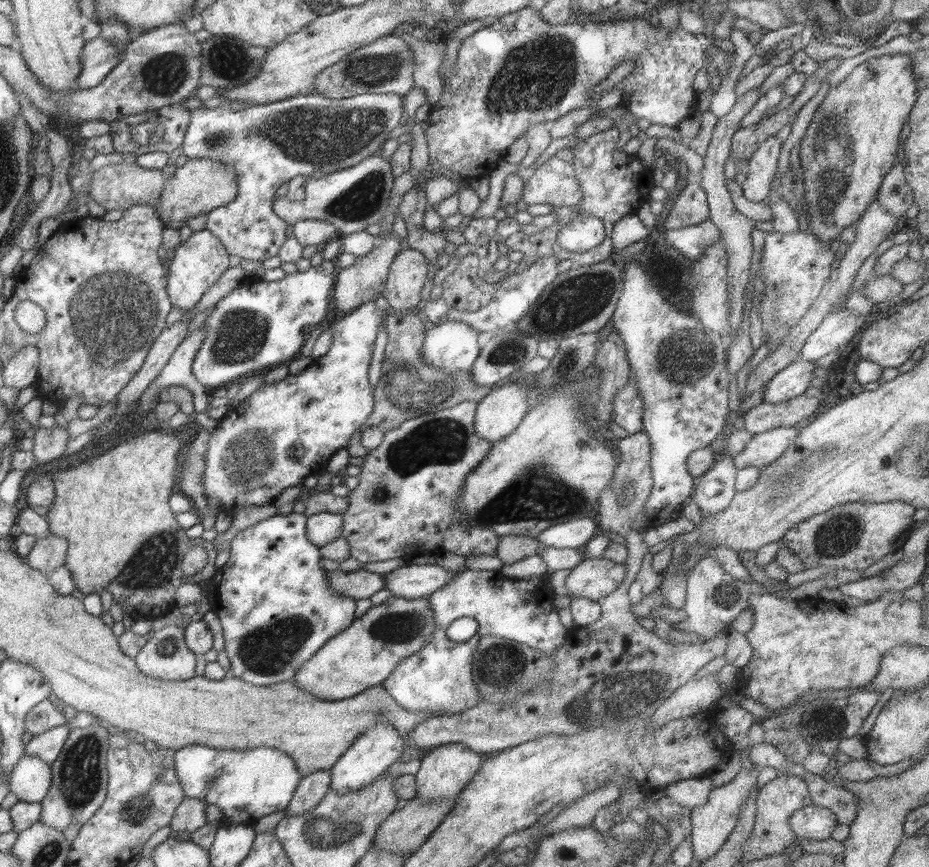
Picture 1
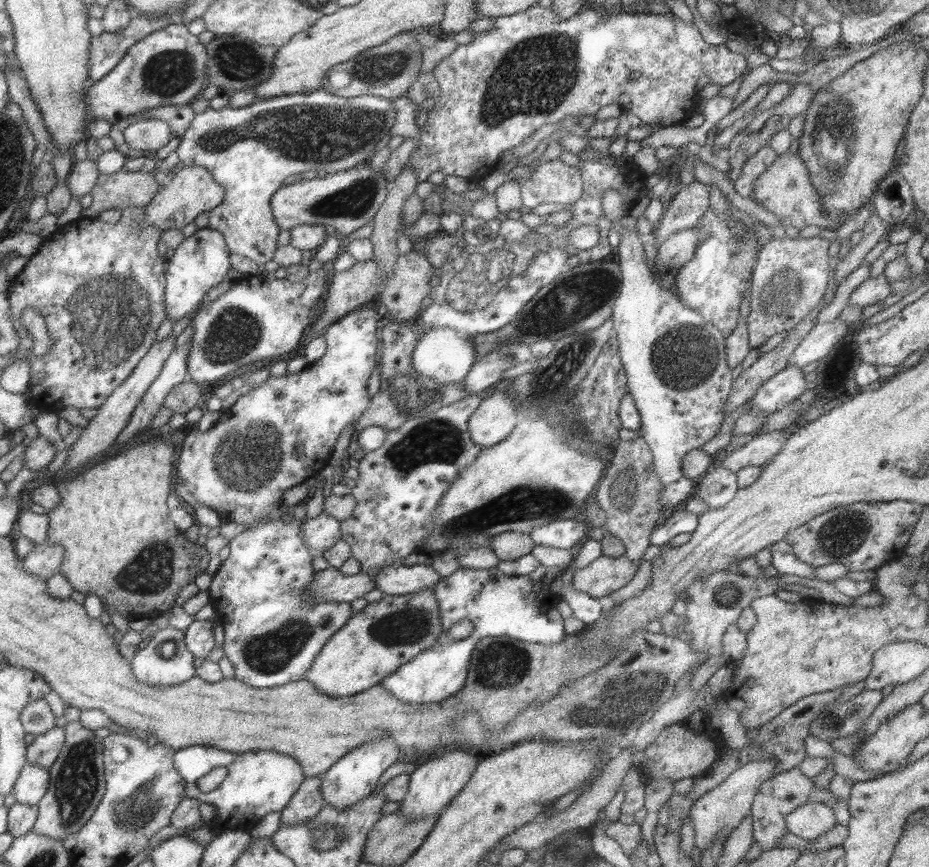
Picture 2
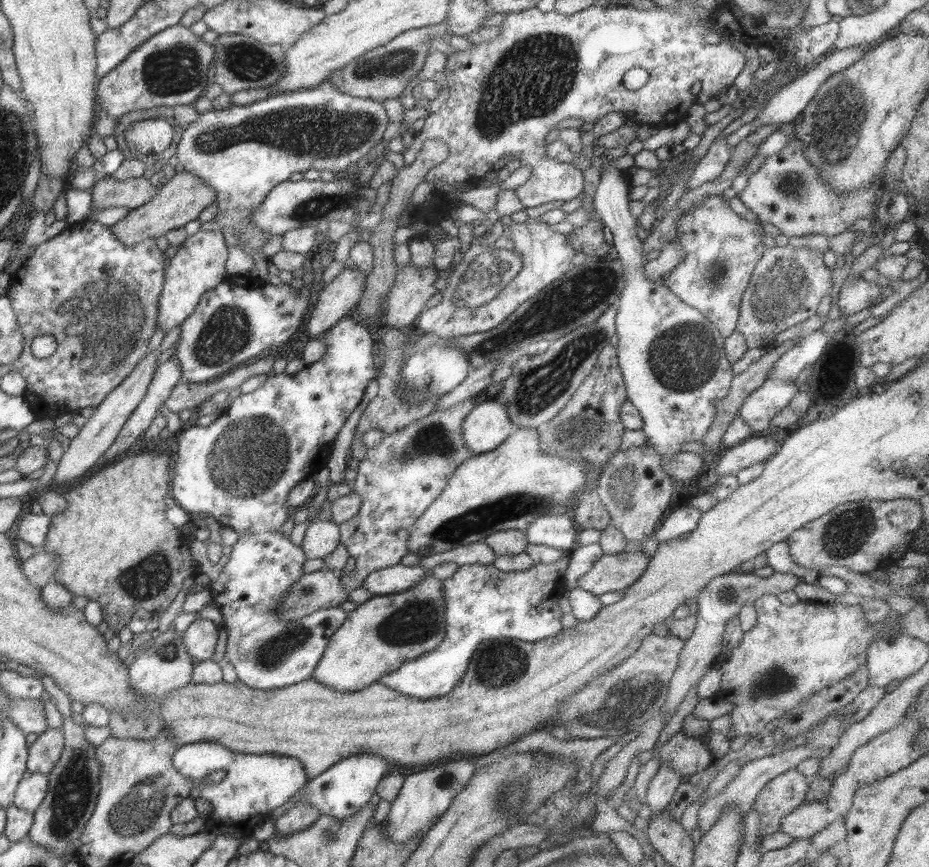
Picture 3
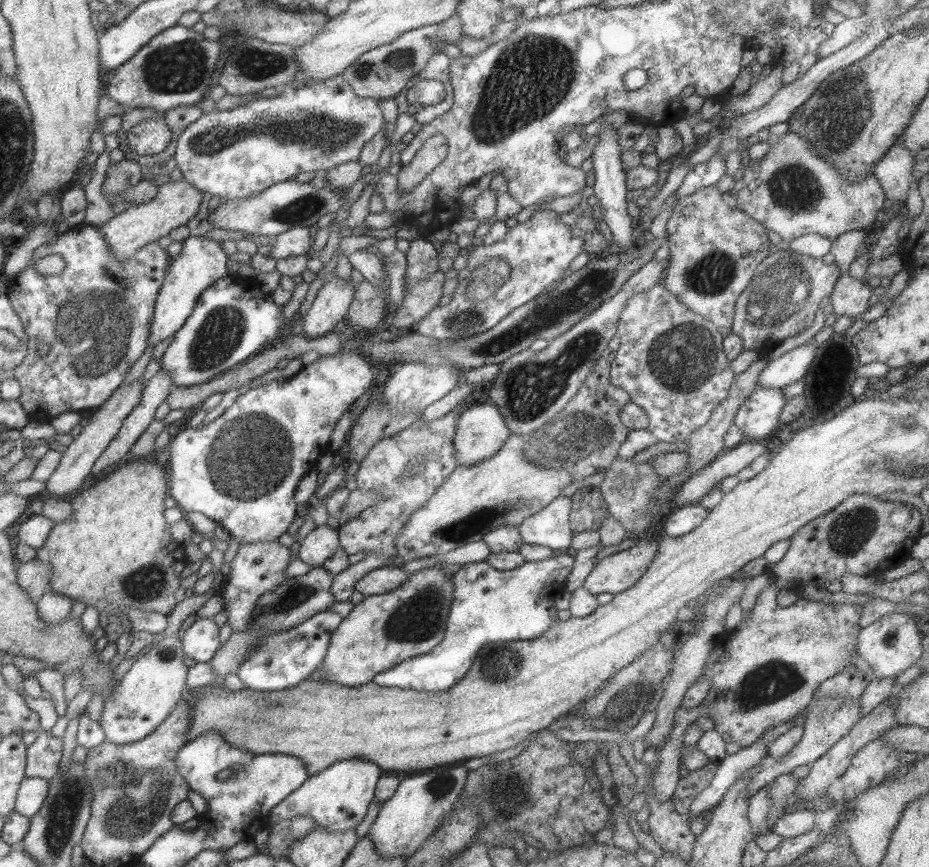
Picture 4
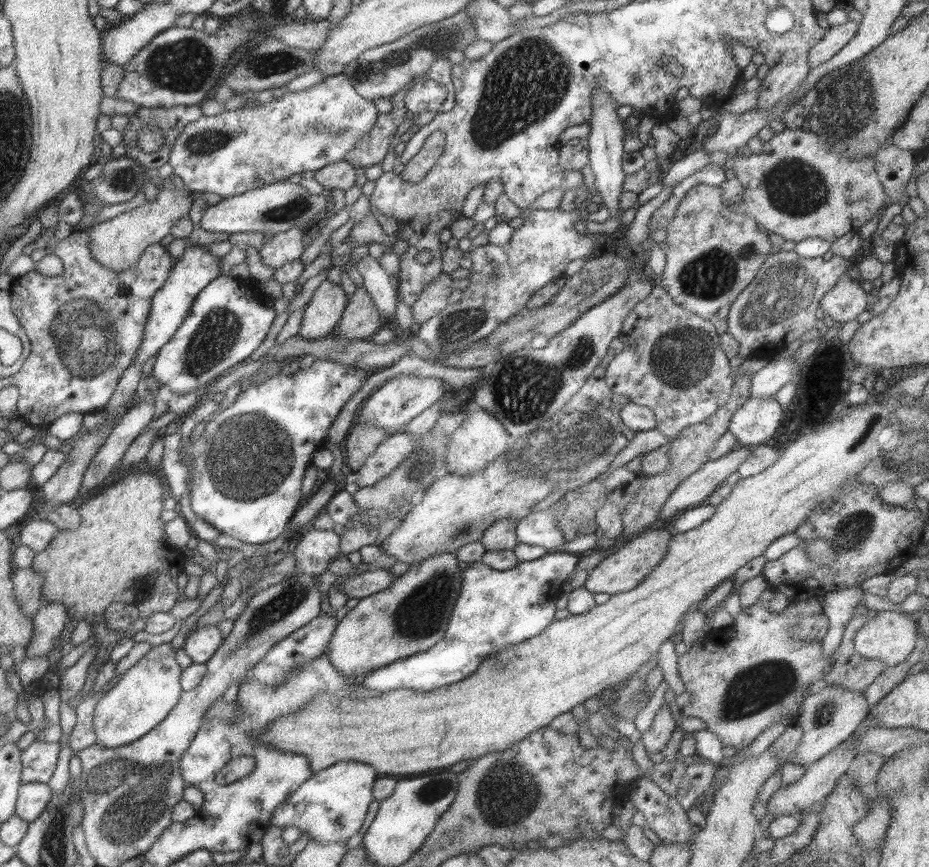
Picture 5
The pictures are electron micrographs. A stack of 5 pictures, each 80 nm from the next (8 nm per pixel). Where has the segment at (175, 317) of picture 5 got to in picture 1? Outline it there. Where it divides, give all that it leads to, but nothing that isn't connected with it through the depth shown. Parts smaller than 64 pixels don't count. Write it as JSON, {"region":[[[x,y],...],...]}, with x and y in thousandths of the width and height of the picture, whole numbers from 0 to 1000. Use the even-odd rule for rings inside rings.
{"region":[[[222,263],[207,266],[207,271],[200,275],[200,279],[194,279],[187,288],[186,299],[178,303],[180,343],[184,354],[205,359],[220,337],[244,311],[247,295],[234,271]]]}

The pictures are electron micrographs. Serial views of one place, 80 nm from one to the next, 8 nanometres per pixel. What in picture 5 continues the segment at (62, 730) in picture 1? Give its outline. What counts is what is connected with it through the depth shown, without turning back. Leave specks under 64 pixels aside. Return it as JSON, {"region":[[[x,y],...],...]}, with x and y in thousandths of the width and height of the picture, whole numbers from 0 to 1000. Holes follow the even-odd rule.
{"region":[[[36,855],[23,866],[22,903],[50,903],[56,895],[64,872],[64,856]]]}

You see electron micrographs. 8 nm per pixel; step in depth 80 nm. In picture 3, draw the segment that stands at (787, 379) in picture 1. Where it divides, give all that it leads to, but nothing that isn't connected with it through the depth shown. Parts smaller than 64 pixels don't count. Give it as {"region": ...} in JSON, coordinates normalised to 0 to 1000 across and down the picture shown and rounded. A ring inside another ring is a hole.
{"region":[[[856,436],[849,439],[823,438],[794,471],[794,481],[805,488],[807,498],[828,494],[830,482],[845,471],[859,452]]]}

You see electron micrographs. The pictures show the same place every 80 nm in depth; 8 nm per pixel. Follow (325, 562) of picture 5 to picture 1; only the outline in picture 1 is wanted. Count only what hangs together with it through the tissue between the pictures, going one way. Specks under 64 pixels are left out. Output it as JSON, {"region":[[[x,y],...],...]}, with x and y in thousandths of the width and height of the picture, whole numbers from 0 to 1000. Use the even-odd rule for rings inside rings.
{"region":[[[342,591],[329,596],[328,619],[339,632],[346,632],[368,618],[368,593]]]}

